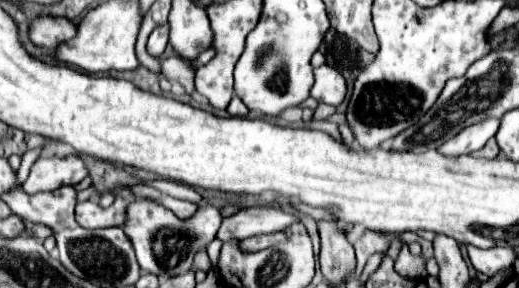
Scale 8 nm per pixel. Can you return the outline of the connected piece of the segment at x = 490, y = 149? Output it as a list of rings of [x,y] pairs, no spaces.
[[[490,138],[482,150],[474,152],[474,156],[476,156],[476,158],[488,158],[488,160],[490,160],[490,158],[496,158],[498,152],[500,152],[500,148],[498,148],[498,144],[496,144],[496,138]]]

